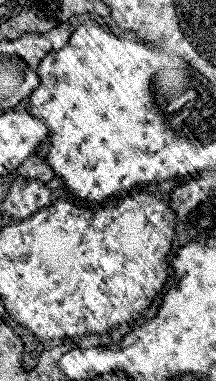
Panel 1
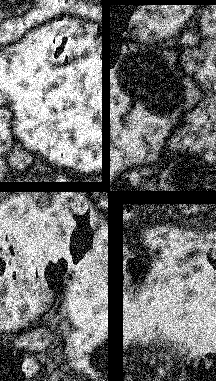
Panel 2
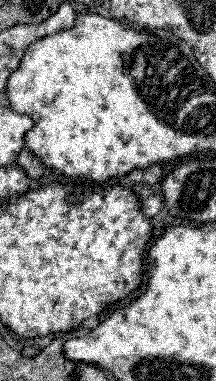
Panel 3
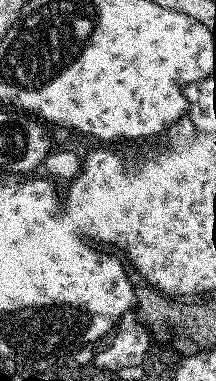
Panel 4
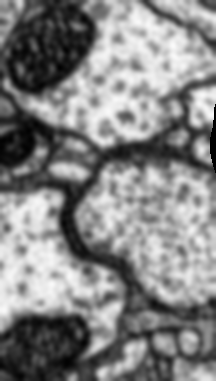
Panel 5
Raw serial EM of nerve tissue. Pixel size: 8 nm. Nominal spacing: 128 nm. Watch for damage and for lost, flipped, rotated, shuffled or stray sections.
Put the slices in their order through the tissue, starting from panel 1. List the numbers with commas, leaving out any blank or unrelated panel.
1, 3, 4, 5, 2

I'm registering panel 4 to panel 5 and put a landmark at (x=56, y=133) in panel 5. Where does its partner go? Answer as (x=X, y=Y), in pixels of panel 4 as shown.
(x=62, y=121)

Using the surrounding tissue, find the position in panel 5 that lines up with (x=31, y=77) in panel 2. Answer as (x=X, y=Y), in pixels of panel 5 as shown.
(x=171, y=53)

